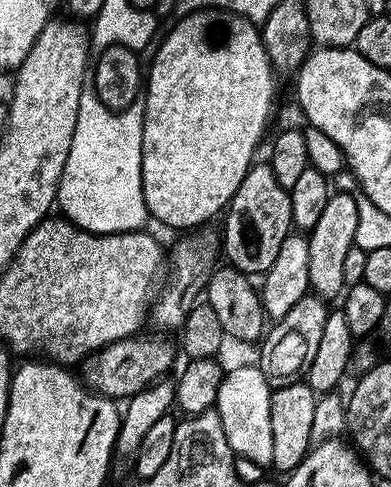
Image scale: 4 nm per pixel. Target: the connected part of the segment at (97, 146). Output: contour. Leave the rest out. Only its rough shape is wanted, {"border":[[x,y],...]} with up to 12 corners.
{"border":[[86,86],[56,191],[100,236],[149,223],[144,101]]}

